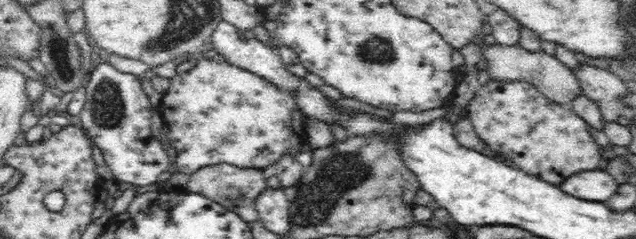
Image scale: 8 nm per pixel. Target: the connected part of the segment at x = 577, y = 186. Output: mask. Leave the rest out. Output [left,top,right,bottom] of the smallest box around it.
[558,169,620,203]

